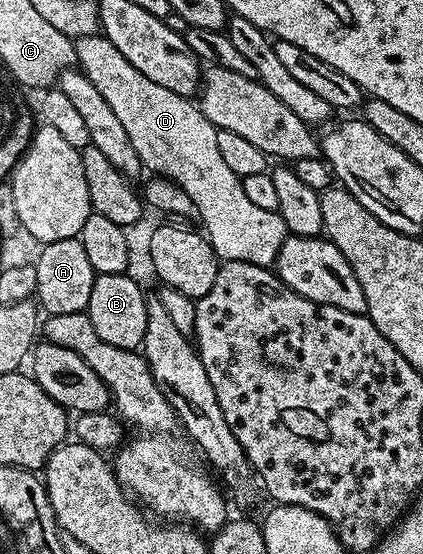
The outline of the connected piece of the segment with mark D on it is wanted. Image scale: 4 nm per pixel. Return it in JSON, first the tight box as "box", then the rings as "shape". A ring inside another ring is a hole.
{"box":[76,33,288,268],"shape":[[[101,33],[77,40],[76,46],[77,66],[88,77],[88,81],[100,89],[100,97],[112,105],[112,113],[116,113],[120,125],[124,125],[124,133],[128,133],[128,141],[132,141],[132,149],[136,149],[143,168],[155,176],[167,177],[188,193],[198,210],[197,218],[206,226],[204,234],[219,260],[244,261],[273,268],[278,262],[280,245],[284,245],[288,234],[284,221],[277,211],[260,209],[248,201],[240,176],[232,173],[232,169],[228,169],[228,164],[220,158],[220,148],[216,146],[218,128],[206,120],[197,102],[185,95],[172,93],[172,89],[164,89],[164,85],[156,85],[156,81],[148,81],[140,69],[132,69],[132,65],[124,61],[124,53],[120,53],[120,49],[116,49],[116,45],[112,45],[112,41],[108,41]]]}

